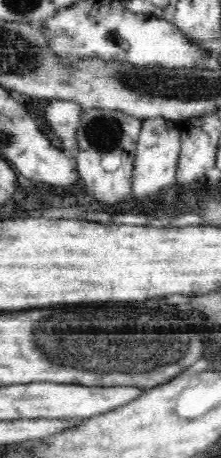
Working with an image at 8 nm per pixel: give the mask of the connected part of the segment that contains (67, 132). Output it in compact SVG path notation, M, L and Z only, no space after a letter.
M57 100L48 102L45 118L52 132L62 142L64 150L79 153L79 131L82 130L81 120L83 108L74 100Z

